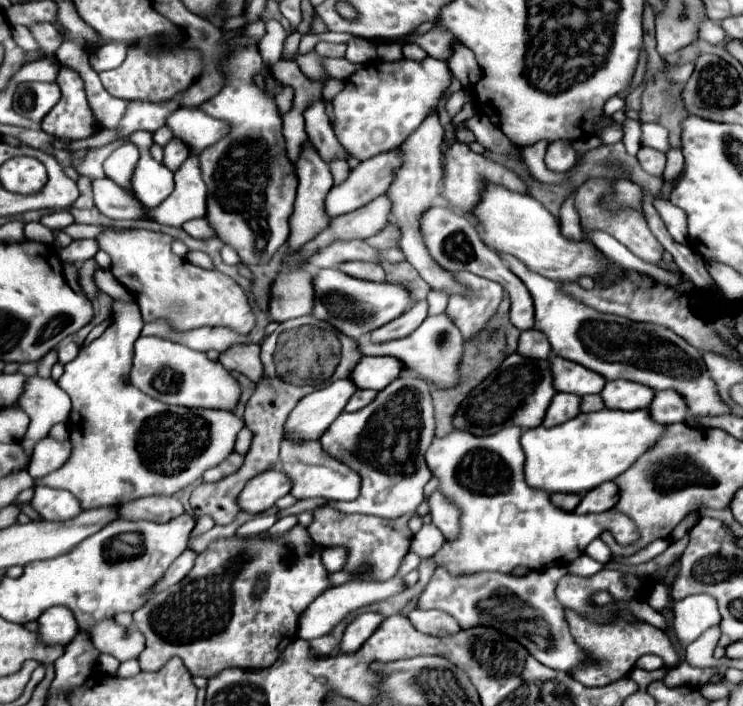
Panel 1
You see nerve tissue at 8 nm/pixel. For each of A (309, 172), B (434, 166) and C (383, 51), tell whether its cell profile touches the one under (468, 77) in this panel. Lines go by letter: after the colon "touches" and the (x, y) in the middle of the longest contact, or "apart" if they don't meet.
A: apart
B: apart
C: apart

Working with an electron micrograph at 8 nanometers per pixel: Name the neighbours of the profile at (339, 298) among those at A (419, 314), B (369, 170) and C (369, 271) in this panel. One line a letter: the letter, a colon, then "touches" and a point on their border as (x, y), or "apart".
A: touches (391, 320)
B: apart
C: touches (359, 278)

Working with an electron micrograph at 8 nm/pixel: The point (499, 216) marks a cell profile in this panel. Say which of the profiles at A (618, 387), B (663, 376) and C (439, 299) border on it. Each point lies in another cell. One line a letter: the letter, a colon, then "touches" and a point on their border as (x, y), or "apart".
A: apart
B: touches (529, 268)
C: apart

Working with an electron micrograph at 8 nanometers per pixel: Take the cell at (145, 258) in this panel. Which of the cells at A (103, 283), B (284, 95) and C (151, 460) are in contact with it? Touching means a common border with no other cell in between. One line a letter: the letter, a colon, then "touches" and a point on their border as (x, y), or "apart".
A: touches (122, 284)
B: apart
C: touches (139, 310)

